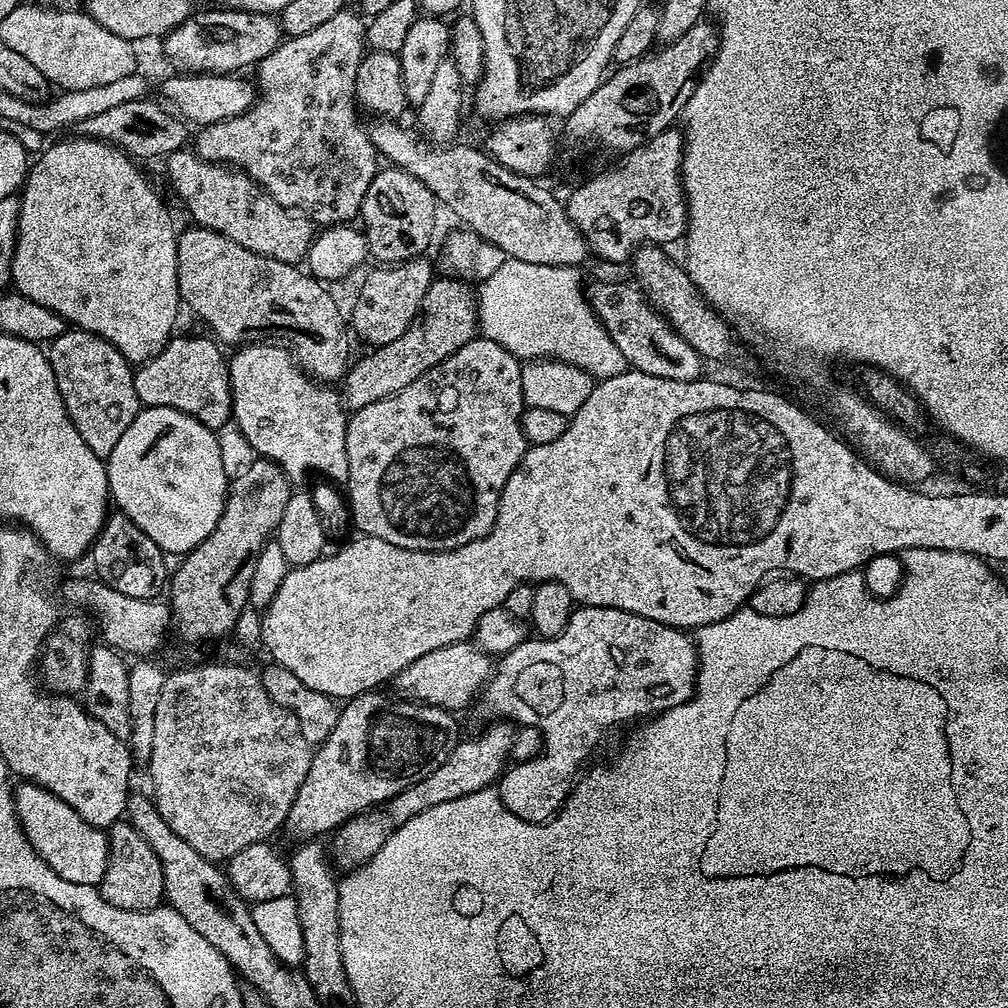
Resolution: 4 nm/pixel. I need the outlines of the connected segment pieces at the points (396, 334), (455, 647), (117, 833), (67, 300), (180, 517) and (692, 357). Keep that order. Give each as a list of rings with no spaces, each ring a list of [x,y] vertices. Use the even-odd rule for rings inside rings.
[[[417,258],[400,264],[376,266],[373,267],[373,272],[365,274],[364,281],[360,284],[360,293],[356,296],[356,305],[352,308],[352,316],[350,312],[350,328],[368,346],[379,346],[394,342],[394,338],[402,338],[410,322],[414,322],[422,306],[422,298],[426,298],[426,290],[430,290],[434,279],[433,261],[426,259]]]
[[[461,642],[442,646],[438,650],[430,650],[430,654],[422,654],[422,658],[418,658],[418,662],[410,662],[410,666],[406,666],[406,670],[399,672],[394,677],[394,685],[396,684],[397,688],[395,691],[403,699],[415,700],[417,704],[433,704],[439,708],[457,710],[456,708],[466,707],[468,703],[469,707],[483,693],[484,685],[487,684],[493,667],[493,661],[485,652],[476,647],[475,643]]]
[[[117,822],[107,829],[108,865],[106,874],[98,885],[100,896],[110,906],[118,906],[131,912],[149,912],[152,908],[161,907],[164,900],[164,879],[162,878],[162,862],[158,862],[158,854],[150,850],[150,842],[134,830],[127,822]]]
[[[73,135],[71,139],[50,145],[37,160],[35,157],[34,163],[28,169],[28,178],[18,196],[20,213],[16,223],[16,245],[12,255],[10,284],[15,291],[30,298],[30,302],[38,302],[38,306],[54,310],[54,314],[58,314],[73,329],[101,336],[103,340],[114,345],[127,358],[129,364],[139,366],[159,354],[177,331],[176,319],[180,316],[180,308],[182,309],[178,290],[178,228],[172,225],[172,216],[168,213],[163,198],[152,189],[151,182],[144,177],[144,172],[140,169],[143,167],[133,157],[105,140],[91,140],[88,136],[78,135]]]
[[[158,406],[141,407],[140,413],[122,433],[118,446],[106,458],[108,469],[108,494],[111,503],[138,526],[161,548],[164,553],[187,554],[197,548],[218,526],[218,518],[228,497],[230,475],[224,469],[224,452],[213,429],[202,426],[190,414],[182,414],[177,408]]]
[[[628,284],[587,285],[586,299],[600,325],[608,331],[608,337],[624,356],[625,365],[637,372],[654,374],[658,378],[686,382],[699,380],[706,367],[705,361],[696,353],[694,346],[686,342],[679,332],[668,323],[646,300],[638,287]]]

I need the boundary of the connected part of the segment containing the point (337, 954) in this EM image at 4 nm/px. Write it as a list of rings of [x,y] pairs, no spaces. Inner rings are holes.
[[[303,841],[294,854],[289,857],[291,866],[291,878],[293,887],[293,897],[298,906],[299,926],[302,928],[303,954],[302,971],[311,988],[322,1002],[334,1000],[344,1002],[351,999],[352,989],[346,978],[345,970],[347,965],[342,962],[341,954],[341,924],[340,924],[340,890],[339,883],[335,881],[327,864],[330,864],[327,849],[321,845],[321,841]]]

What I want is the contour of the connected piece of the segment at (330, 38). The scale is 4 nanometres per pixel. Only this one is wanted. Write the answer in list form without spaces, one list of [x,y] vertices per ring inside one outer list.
[[[356,10],[339,12],[306,34],[287,37],[255,65],[258,95],[252,108],[229,120],[201,127],[194,136],[196,155],[244,172],[255,184],[265,188],[274,202],[304,213],[313,225],[344,226],[355,221],[378,171],[378,153],[368,137],[368,128],[360,125],[356,117],[356,79],[364,55],[366,20]]]

